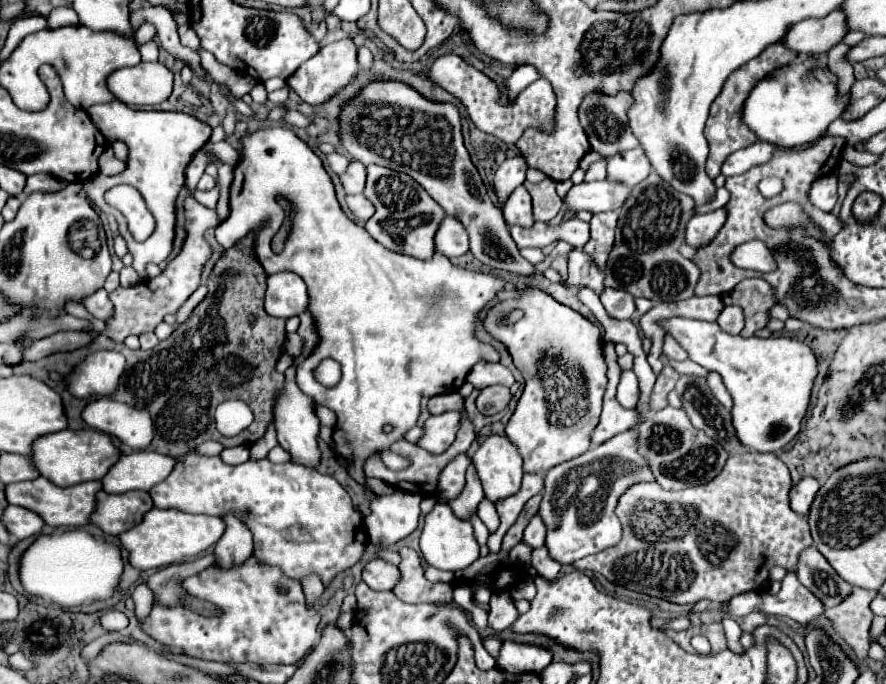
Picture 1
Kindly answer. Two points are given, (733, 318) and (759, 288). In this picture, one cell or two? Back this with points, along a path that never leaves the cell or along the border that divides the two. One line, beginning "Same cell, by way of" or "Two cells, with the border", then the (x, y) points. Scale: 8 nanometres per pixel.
Two cells, with the border (724, 306), (736, 305), (742, 308), (744, 313), (745, 324), (744, 329), (739, 333), (739, 335)

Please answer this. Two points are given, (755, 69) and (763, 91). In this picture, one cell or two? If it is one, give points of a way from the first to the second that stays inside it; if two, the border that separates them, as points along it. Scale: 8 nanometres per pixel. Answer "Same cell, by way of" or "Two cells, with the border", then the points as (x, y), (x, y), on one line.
Two cells, with the border (745, 126), (744, 123), (741, 123), (741, 107), (744, 105), (745, 97), (748, 97), (752, 88), (760, 80), (767, 77)

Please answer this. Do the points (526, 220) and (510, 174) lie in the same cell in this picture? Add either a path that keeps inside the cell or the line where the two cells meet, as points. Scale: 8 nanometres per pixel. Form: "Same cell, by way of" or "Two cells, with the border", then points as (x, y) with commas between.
Two cells, with the border (502, 204), (506, 201), (506, 198), (508, 198), (508, 196), (517, 187), (523, 185)

